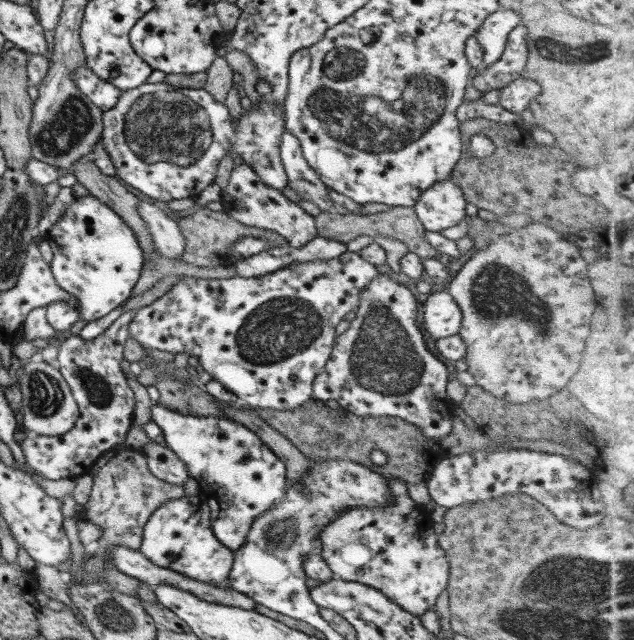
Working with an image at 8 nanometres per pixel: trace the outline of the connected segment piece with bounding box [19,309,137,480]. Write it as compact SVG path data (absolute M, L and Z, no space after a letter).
M136 309L122 313L100 336L84 340L78 335L67 338L57 356L62 377L72 392L79 409L79 418L74 427L63 435L43 437L28 434L19 446L26 463L42 478L60 480L77 478L90 471L97 459L107 451L117 450L125 445L126 435L133 426L136 398L128 386L120 362L124 360L123 346L130 338L129 326Z

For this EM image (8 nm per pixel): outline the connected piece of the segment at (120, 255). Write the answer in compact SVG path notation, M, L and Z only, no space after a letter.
M94 195L76 197L68 206L60 220L46 233L44 240L50 243L53 259L50 268L56 284L72 294L79 302L79 315L86 322L106 316L130 298L134 284L140 278L144 264L144 254L135 232L107 204L100 202Z

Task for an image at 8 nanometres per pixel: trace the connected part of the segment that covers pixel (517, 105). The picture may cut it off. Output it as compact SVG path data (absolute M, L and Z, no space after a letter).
M520 76L500 89L499 105L510 112L520 114L523 110L529 108L531 101L534 101L540 93L539 82Z

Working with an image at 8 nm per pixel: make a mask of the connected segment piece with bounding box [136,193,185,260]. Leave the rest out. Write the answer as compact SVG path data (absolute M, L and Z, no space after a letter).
M136 193L139 199L138 212L150 231L153 244L159 253L166 258L176 260L182 258L184 252L184 235L174 221L160 206L150 202L146 196Z

